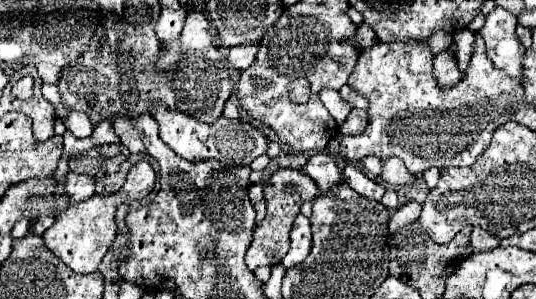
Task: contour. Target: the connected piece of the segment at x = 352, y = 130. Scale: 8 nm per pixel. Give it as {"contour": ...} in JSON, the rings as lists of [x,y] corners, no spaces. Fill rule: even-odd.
{"contour":[[[352,110],[346,118],[346,122],[340,126],[342,134],[362,134],[368,124],[368,112],[366,110]]]}

